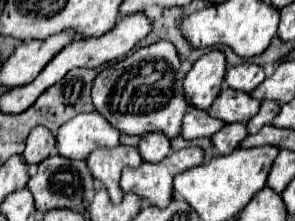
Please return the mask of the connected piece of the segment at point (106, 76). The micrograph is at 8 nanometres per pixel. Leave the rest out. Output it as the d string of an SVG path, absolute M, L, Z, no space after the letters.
M155 42L105 68L93 80L93 106L121 134L145 136L149 132L163 132L167 138L175 138L181 132L181 120L189 108L181 96L183 78L181 60L173 44Z

